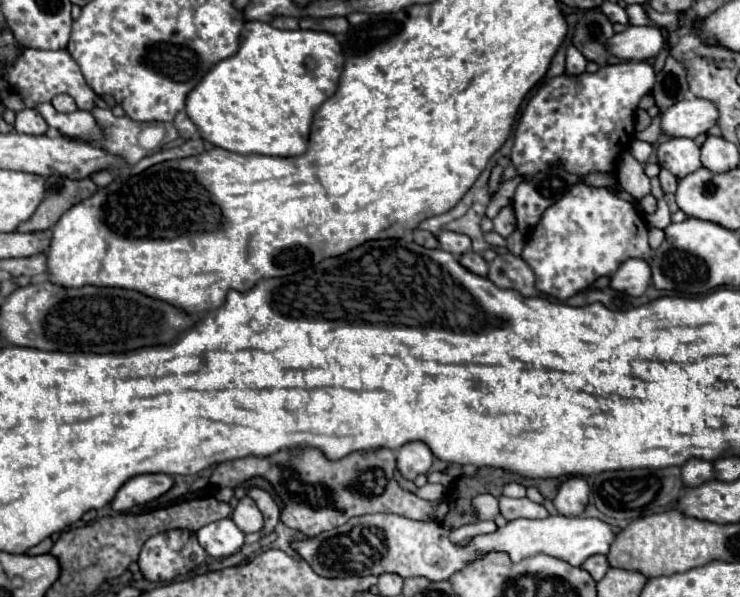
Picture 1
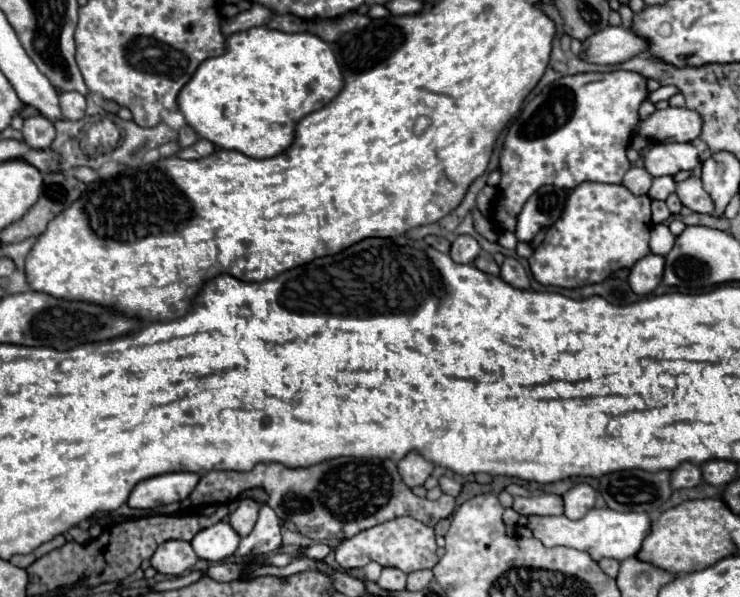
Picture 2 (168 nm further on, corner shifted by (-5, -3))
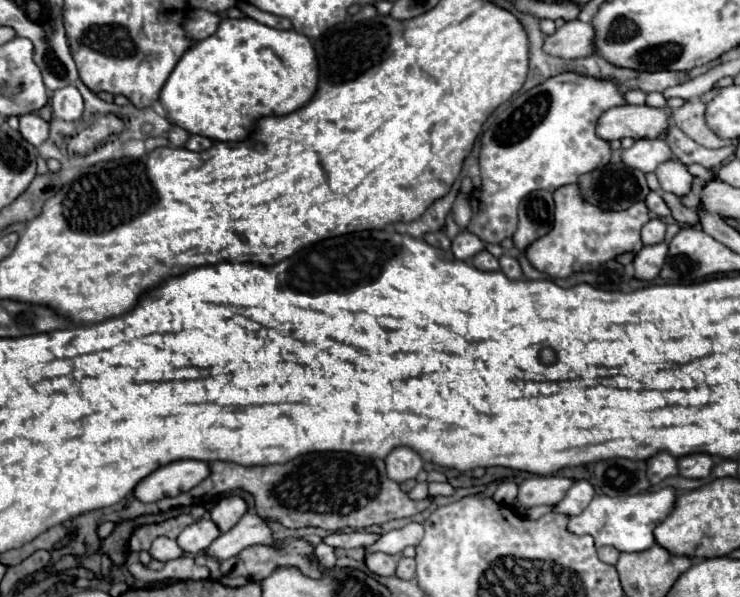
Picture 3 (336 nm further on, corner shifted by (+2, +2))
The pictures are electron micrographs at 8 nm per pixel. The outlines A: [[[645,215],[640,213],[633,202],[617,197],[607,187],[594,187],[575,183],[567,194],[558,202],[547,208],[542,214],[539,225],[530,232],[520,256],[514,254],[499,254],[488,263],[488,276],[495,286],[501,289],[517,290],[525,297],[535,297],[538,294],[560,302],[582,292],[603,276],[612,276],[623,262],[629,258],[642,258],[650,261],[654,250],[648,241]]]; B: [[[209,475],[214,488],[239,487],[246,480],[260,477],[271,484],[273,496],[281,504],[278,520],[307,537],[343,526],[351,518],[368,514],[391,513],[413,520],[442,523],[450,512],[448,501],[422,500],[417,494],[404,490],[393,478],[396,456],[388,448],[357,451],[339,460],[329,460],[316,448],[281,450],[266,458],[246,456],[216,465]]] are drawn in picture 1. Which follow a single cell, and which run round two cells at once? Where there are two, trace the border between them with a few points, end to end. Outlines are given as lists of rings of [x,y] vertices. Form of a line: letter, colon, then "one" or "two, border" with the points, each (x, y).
A: two, border (519, 257), (532, 271), (534, 287), (539, 293)
B: one

